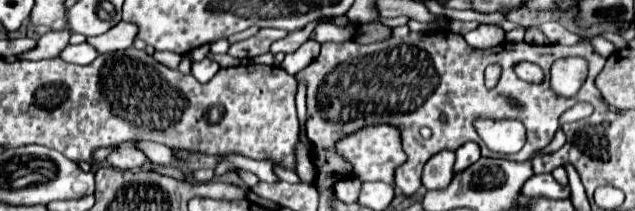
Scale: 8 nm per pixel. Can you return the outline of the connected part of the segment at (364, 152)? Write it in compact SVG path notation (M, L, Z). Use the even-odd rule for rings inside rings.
M364 127L362 131L338 141L338 153L354 165L354 177L360 181L386 181L394 185L395 195L402 195L401 190L394 184L394 167L406 161L406 153L402 151L402 143L398 139L398 131L394 127Z

